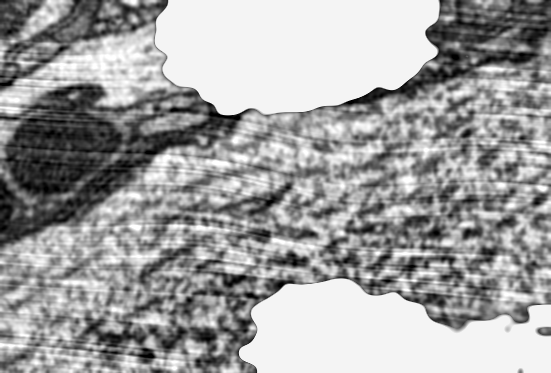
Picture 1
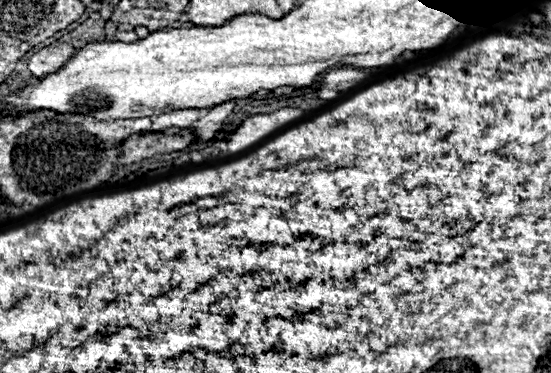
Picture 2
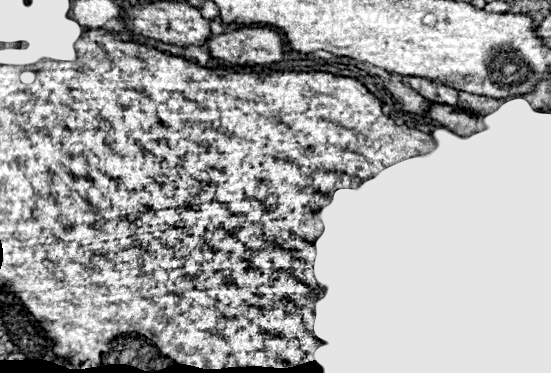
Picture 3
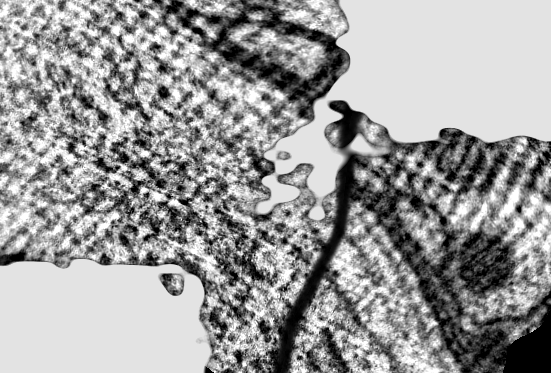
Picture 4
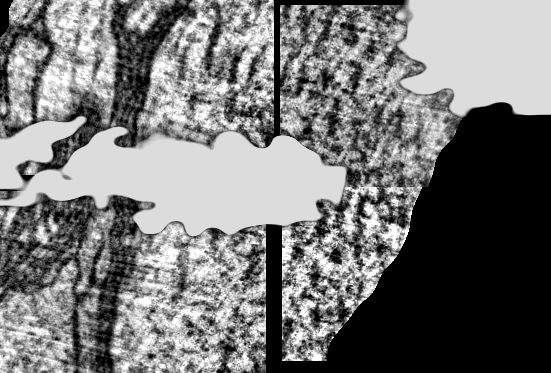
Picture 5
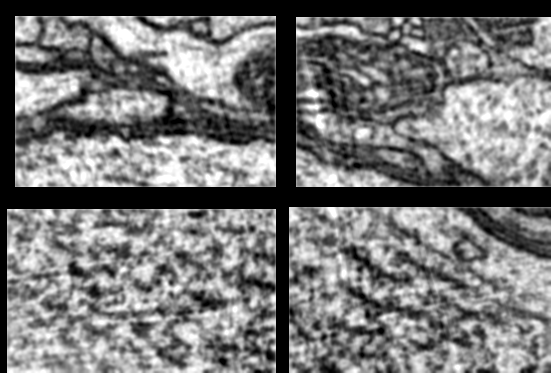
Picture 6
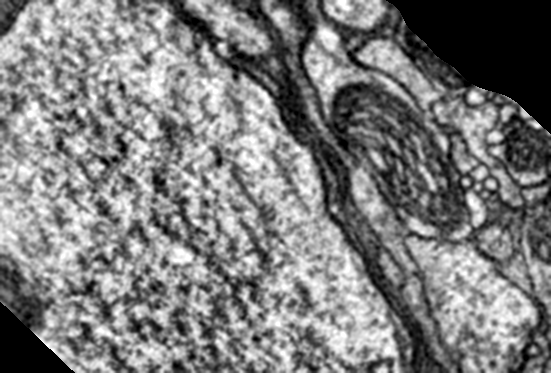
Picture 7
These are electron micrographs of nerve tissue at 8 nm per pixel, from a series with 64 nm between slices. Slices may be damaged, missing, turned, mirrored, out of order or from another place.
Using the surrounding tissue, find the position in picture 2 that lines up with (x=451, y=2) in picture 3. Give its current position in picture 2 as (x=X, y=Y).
(x=164, y=33)

